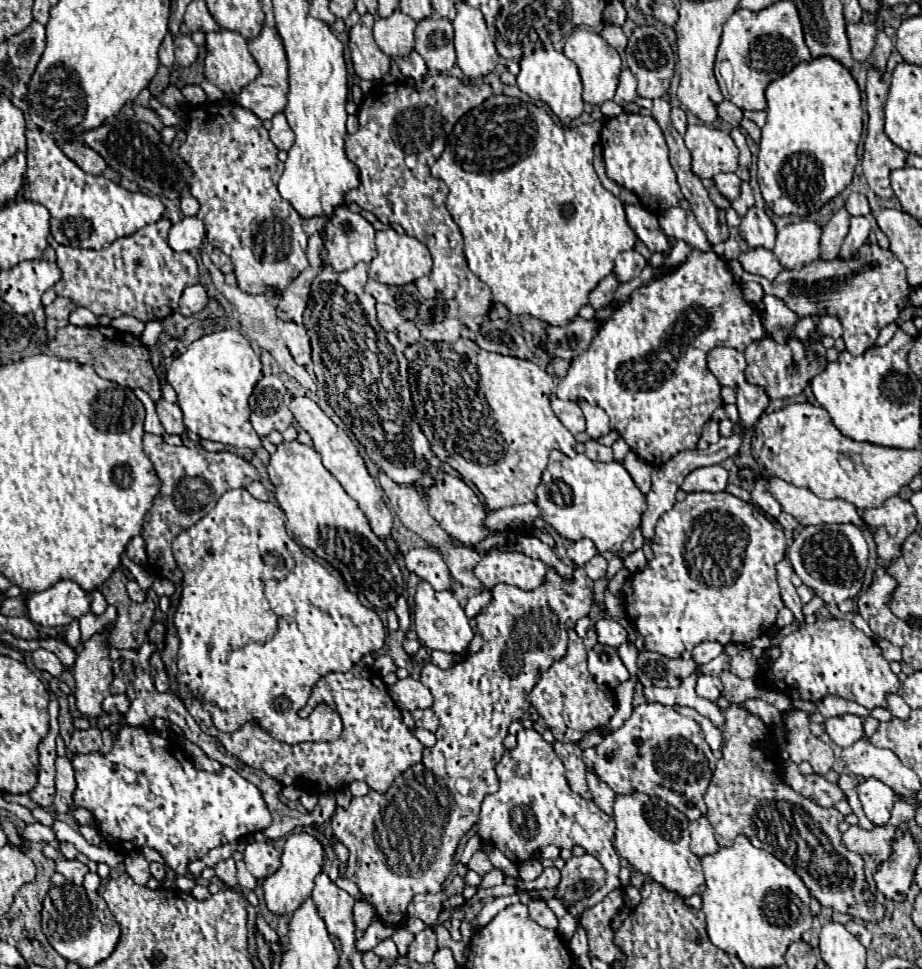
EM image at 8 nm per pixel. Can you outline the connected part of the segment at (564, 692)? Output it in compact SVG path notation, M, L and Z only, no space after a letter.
M569 631L569 647L567 655L555 661L537 681L531 695L531 705L539 711L539 715L549 725L551 733L557 741L569 743L579 741L587 731L603 727L615 715L615 699L609 687L597 685L595 679L587 671L587 649L581 637L575 631Z

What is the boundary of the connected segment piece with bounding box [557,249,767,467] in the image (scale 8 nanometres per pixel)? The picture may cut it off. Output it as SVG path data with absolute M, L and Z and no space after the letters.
M693 249L683 265L673 273L661 275L647 285L641 285L631 297L605 321L591 341L589 349L571 363L569 373L559 379L559 399L585 399L605 409L611 419L611 429L651 465L663 465L673 455L685 449L695 449L701 439L703 425L713 411L723 405L721 383L707 367L707 353L715 347L747 349L753 341L765 339L765 327L757 309L753 309L741 293L741 285L733 279L729 267L715 253Z

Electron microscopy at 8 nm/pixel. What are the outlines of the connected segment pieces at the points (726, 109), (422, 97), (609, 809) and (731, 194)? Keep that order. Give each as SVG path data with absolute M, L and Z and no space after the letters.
M723 101L721 105L717 105L717 111L719 111L719 117L723 121L727 121L733 127L739 127L739 121L743 117L743 111L737 105L733 105L731 101Z
M439 73L429 75L419 83L419 91L405 85L405 83L383 83L377 85L375 91L367 93L361 107L359 107L359 131L345 137L345 155L353 165L359 169L359 181L361 185L357 189L351 189L345 193L345 203L357 203L361 209L371 211L379 221L383 223L399 223L409 237L415 237L427 245L433 257L433 269L429 275L415 281L417 289L425 299L455 299L459 303L461 321L477 331L485 315L489 313L493 301L491 301L491 289L469 271L467 259L463 255L463 235L449 211L445 209L447 199L447 185L439 179L431 177L431 165L439 159L439 155L445 149L447 135L453 131L453 125L473 107L481 105L487 97L491 97L491 85L485 81L475 79L455 79L451 75Z
M593 769L587 771L587 783L589 783L589 791L593 795L595 805L599 809L603 809L607 815L611 815L613 813L613 799L615 799L613 789L609 789L609 785L605 785L605 781L601 781Z
M719 173L713 177L715 179L715 185L717 189L729 199L737 199L741 195L741 179L735 175L735 173Z

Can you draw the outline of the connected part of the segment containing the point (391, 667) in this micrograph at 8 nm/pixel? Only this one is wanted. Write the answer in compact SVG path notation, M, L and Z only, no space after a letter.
M381 655L381 657L377 657L377 661L375 661L375 665L373 665L381 675L387 675L387 673L391 673L391 671L397 671L397 665L393 663L393 659L389 657L389 655Z

